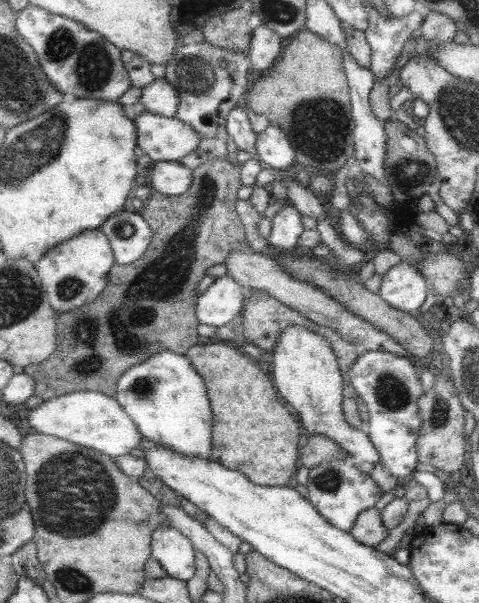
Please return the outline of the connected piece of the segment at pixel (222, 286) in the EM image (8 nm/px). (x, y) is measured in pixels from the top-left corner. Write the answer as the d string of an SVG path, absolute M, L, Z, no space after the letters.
M232 276L219 277L199 296L199 321L218 328L236 320L245 305L245 292L243 284L238 283Z

